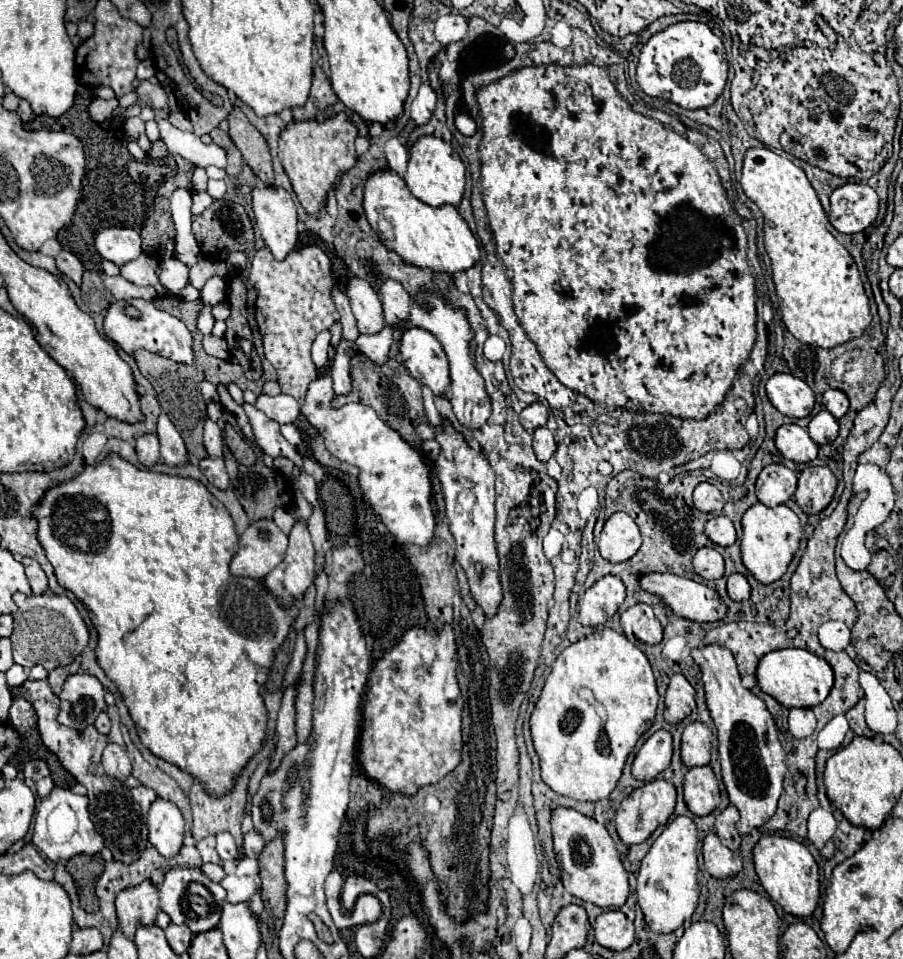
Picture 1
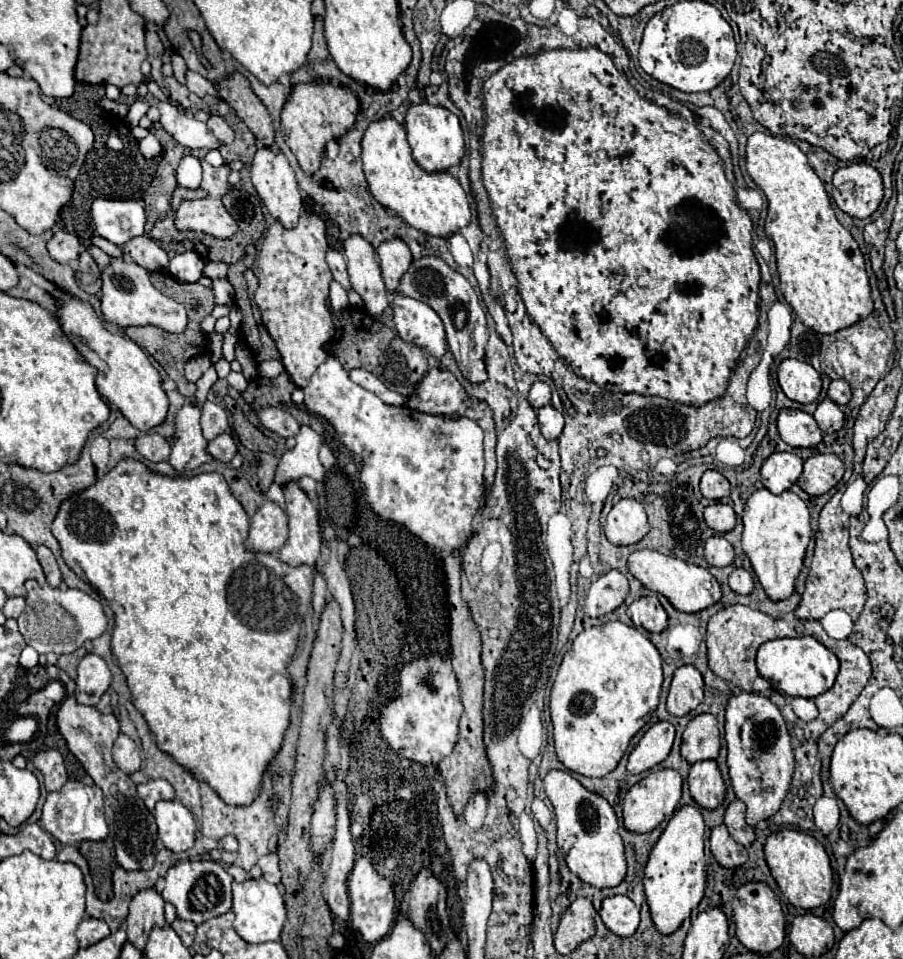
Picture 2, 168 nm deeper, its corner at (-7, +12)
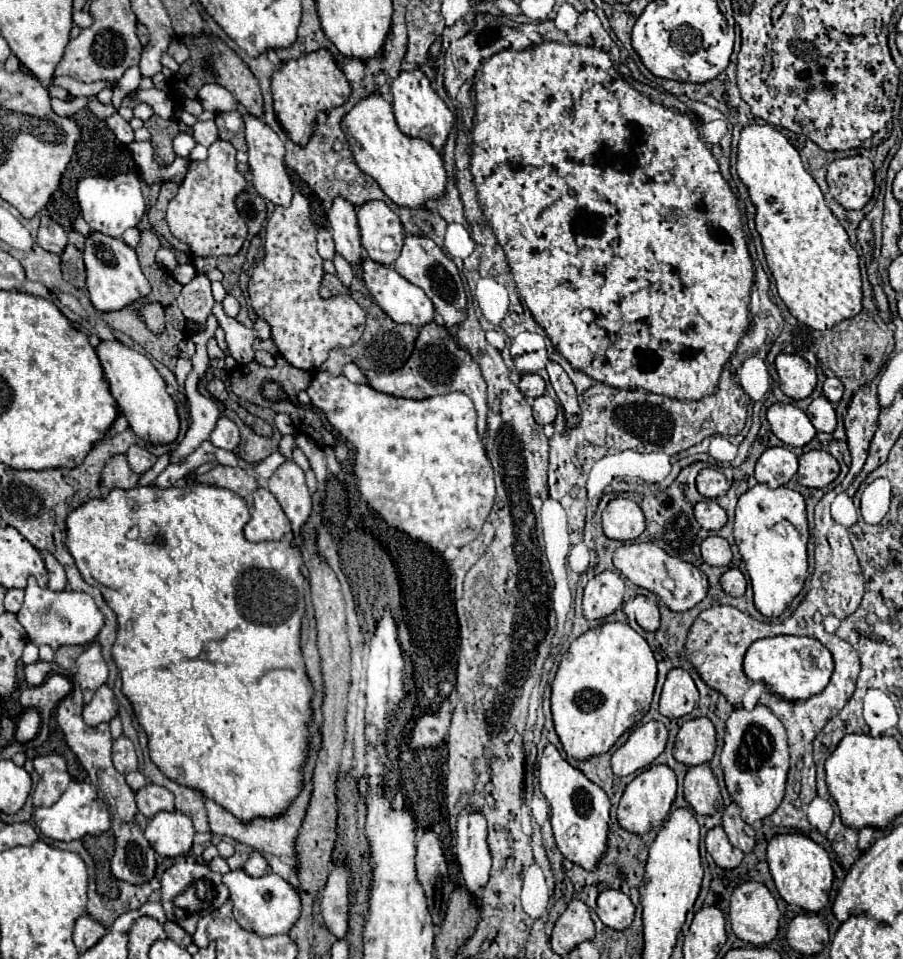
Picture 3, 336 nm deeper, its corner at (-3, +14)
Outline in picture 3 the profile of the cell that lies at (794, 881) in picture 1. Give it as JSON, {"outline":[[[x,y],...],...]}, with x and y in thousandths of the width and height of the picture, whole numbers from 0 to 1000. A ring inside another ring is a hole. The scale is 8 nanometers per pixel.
{"outline":[[[864,870],[850,878],[850,901],[862,930],[873,943],[882,943],[895,951],[906,951],[917,943],[924,909],[919,893],[908,880],[888,870]]]}

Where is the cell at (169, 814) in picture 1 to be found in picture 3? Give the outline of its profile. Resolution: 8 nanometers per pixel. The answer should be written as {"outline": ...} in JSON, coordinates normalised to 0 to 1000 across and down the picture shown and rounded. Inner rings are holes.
{"outline":[[[197,845],[175,847],[164,857],[159,872],[173,891],[182,895],[199,895],[206,893],[213,884],[215,861],[213,855]]]}

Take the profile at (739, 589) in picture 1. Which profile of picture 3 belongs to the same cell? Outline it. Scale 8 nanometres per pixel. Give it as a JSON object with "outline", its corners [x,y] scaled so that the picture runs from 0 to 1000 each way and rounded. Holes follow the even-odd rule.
{"outline":[[[808,592],[800,599],[797,611],[806,621],[822,621],[826,615],[826,603],[817,592]]]}

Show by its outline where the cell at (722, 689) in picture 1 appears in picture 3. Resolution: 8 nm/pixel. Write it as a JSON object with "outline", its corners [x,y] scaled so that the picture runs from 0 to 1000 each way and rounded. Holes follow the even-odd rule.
{"outline":[[[839,734],[835,740],[815,738],[804,753],[804,770],[797,786],[806,828],[822,843],[822,855],[835,859],[853,851],[868,832],[870,807],[875,801],[870,761],[850,736]]]}

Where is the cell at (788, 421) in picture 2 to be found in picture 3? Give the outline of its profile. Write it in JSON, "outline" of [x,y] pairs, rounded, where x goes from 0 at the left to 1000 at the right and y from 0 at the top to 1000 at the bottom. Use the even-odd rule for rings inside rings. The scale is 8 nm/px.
{"outline":[[[855,421],[848,430],[853,448],[870,463],[870,465],[893,465],[901,455],[904,446],[899,444],[893,430],[877,421]]]}

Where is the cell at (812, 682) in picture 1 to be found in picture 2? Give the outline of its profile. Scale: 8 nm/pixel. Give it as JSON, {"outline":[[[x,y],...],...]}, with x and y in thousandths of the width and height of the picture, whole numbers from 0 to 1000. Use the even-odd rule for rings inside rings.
{"outline":[[[882,663],[882,665],[862,665],[846,669],[839,678],[839,701],[848,707],[855,717],[864,719],[870,726],[888,726],[904,728],[921,717],[928,705],[928,686],[913,672],[908,672],[899,663]]]}

